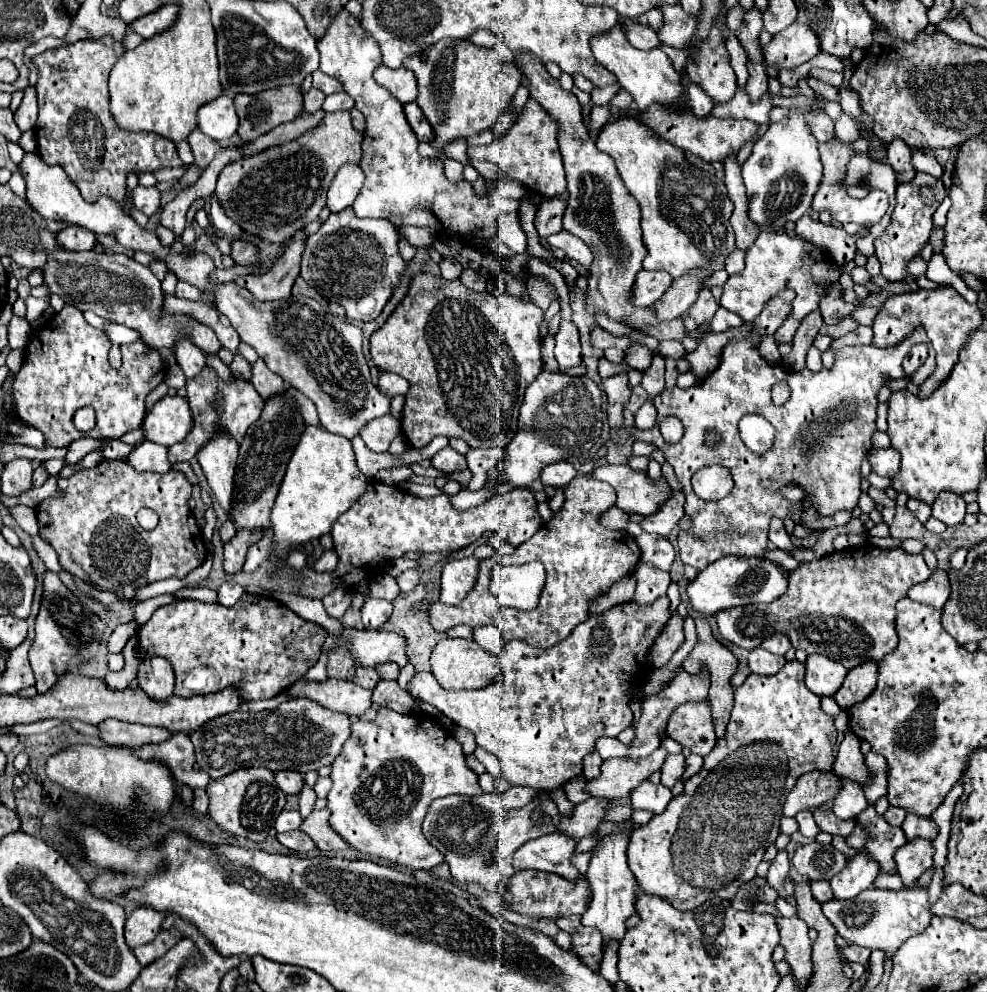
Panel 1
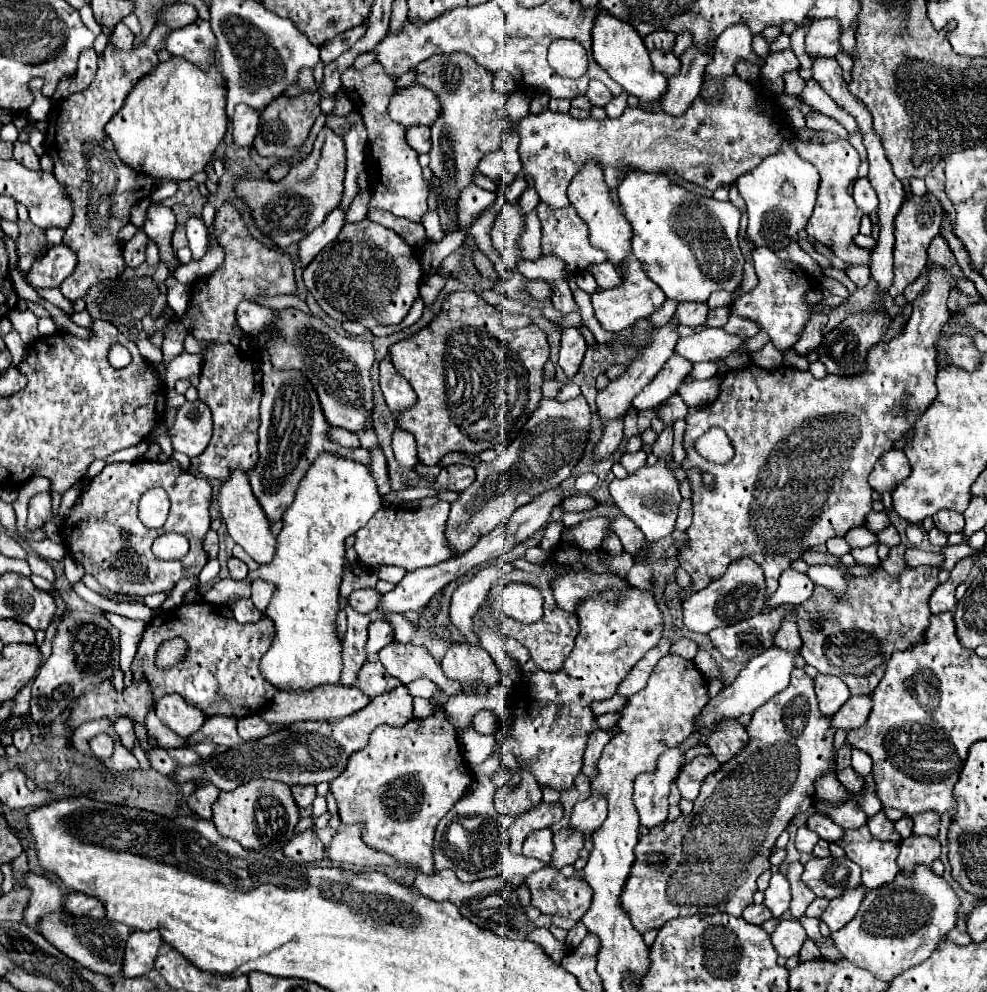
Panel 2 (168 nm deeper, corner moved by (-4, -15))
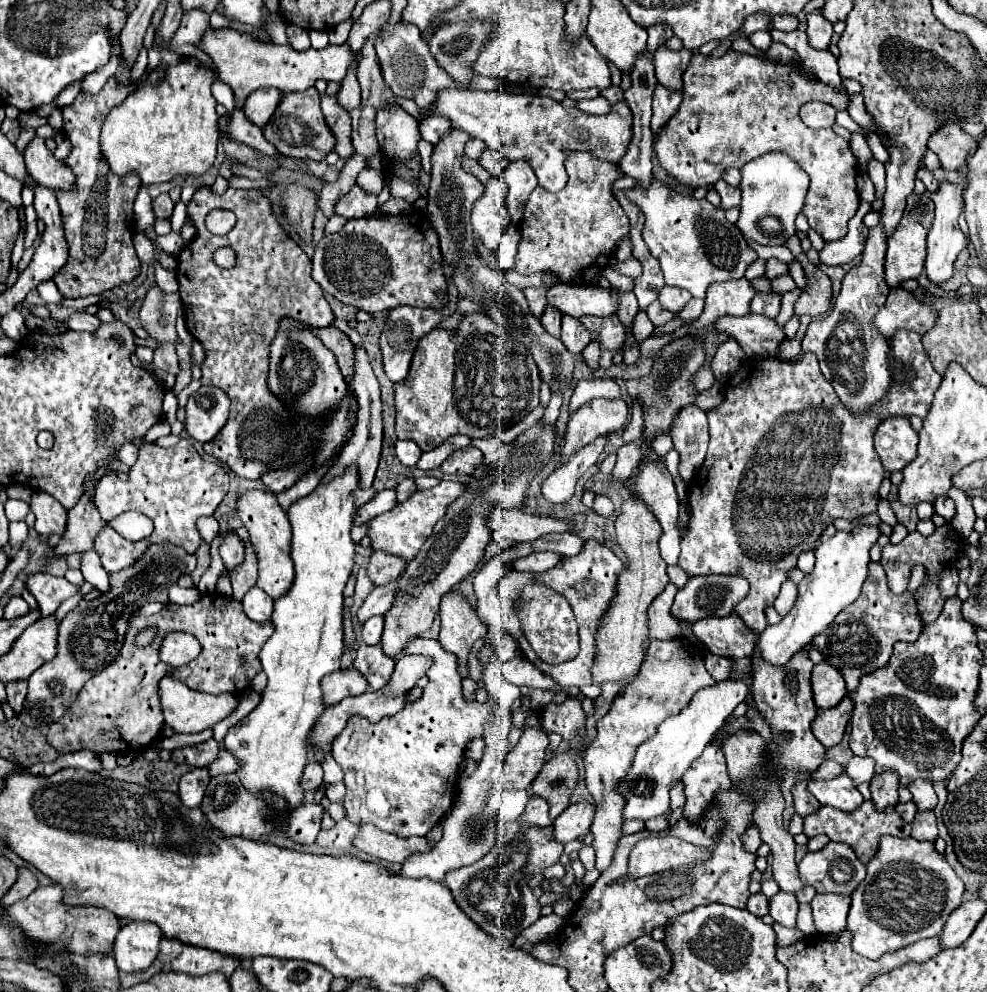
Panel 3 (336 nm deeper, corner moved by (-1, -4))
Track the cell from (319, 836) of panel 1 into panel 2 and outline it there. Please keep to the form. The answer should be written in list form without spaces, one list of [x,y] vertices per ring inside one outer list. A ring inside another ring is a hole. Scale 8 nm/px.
[[[358,824],[354,826],[340,826],[332,842],[326,846],[326,856],[328,860],[342,864],[342,866],[396,866],[394,858],[386,856],[384,852],[366,848],[360,838],[360,828]]]

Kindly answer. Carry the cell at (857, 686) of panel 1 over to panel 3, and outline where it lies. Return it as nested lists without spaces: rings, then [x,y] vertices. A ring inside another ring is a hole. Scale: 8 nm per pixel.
[[[845,697],[837,707],[819,711],[815,721],[811,721],[811,729],[819,739],[819,743],[829,749],[841,743],[849,717],[851,717],[851,699]]]

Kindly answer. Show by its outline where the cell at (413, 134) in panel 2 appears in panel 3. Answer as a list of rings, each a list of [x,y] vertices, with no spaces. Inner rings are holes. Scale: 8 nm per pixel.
[[[441,115],[425,117],[419,125],[421,125],[421,127],[419,127],[421,137],[423,137],[425,141],[429,141],[431,145],[437,145],[437,143],[451,131],[449,119],[445,119],[445,117],[441,117]]]

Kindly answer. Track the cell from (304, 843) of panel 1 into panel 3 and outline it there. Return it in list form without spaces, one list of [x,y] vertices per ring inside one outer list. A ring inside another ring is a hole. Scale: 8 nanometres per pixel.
[[[319,803],[299,805],[289,817],[287,837],[297,843],[303,843],[303,845],[313,845],[319,829],[321,829],[323,813],[325,813],[325,809]]]

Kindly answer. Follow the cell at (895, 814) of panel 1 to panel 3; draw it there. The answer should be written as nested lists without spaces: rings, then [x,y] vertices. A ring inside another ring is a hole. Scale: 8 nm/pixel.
[[[907,801],[907,803],[897,803],[897,813],[901,813],[901,817],[907,821],[907,823],[913,823],[913,817],[917,813],[917,805],[913,801]]]

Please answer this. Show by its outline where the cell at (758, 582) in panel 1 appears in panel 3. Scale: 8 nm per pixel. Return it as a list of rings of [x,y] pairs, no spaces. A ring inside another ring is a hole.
[[[705,575],[705,577],[689,577],[687,585],[681,587],[675,595],[671,615],[677,619],[687,619],[691,623],[705,617],[727,617],[733,613],[733,607],[749,593],[749,583],[745,577],[731,575]]]

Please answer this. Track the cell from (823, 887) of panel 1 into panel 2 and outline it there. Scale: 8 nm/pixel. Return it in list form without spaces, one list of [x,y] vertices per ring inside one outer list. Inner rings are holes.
[[[816,898],[816,900],[814,900],[810,906],[808,906],[806,916],[820,918],[820,916],[822,916],[822,912],[828,908],[828,904],[830,904],[830,900],[828,900],[828,898]]]

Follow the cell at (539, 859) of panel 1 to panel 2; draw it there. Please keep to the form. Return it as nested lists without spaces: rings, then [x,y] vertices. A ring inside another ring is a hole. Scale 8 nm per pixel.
[[[544,828],[538,832],[532,832],[524,846],[522,846],[522,854],[528,858],[536,858],[540,862],[544,862],[546,866],[552,864],[552,852],[554,852],[554,844],[552,844],[552,830]]]

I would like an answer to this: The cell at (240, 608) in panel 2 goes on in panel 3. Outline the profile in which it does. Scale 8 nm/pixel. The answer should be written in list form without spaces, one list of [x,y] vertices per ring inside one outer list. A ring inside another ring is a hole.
[[[253,587],[245,597],[243,597],[243,611],[247,613],[249,619],[257,621],[257,623],[267,623],[271,621],[271,613],[273,613],[273,599],[263,593],[259,587]]]

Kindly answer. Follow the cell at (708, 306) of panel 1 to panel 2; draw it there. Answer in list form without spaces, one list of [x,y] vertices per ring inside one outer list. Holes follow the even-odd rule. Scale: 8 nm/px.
[[[682,302],[676,310],[676,318],[680,324],[686,324],[690,328],[704,326],[708,318],[708,304],[706,302]]]

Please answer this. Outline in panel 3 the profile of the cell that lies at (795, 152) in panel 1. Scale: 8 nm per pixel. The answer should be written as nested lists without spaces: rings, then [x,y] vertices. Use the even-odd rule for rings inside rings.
[[[767,153],[747,163],[741,169],[741,205],[739,205],[739,231],[759,245],[783,245],[795,235],[795,217],[801,213],[803,197],[807,193],[807,175],[785,157],[785,153]]]

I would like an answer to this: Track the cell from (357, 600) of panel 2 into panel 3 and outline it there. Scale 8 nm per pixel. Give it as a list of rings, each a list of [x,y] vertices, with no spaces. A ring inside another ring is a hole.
[[[375,549],[369,557],[369,577],[375,581],[375,585],[387,585],[399,577],[405,565],[407,563],[403,561],[403,557]]]

